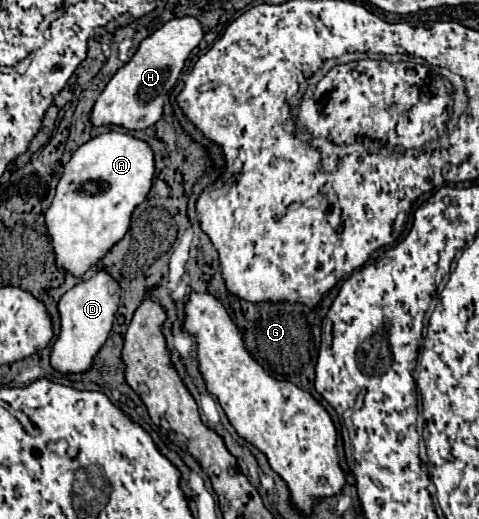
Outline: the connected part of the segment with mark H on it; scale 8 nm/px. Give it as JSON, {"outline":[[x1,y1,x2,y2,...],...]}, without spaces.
{"outline":[[191,16,173,18,151,36,147,36,139,44,135,56,127,64,123,64,107,82,105,90,101,92,91,110,91,124,119,126,125,130,145,130,153,126,163,114,163,102,169,90,177,84,187,56,201,42,201,38,201,24]]}

